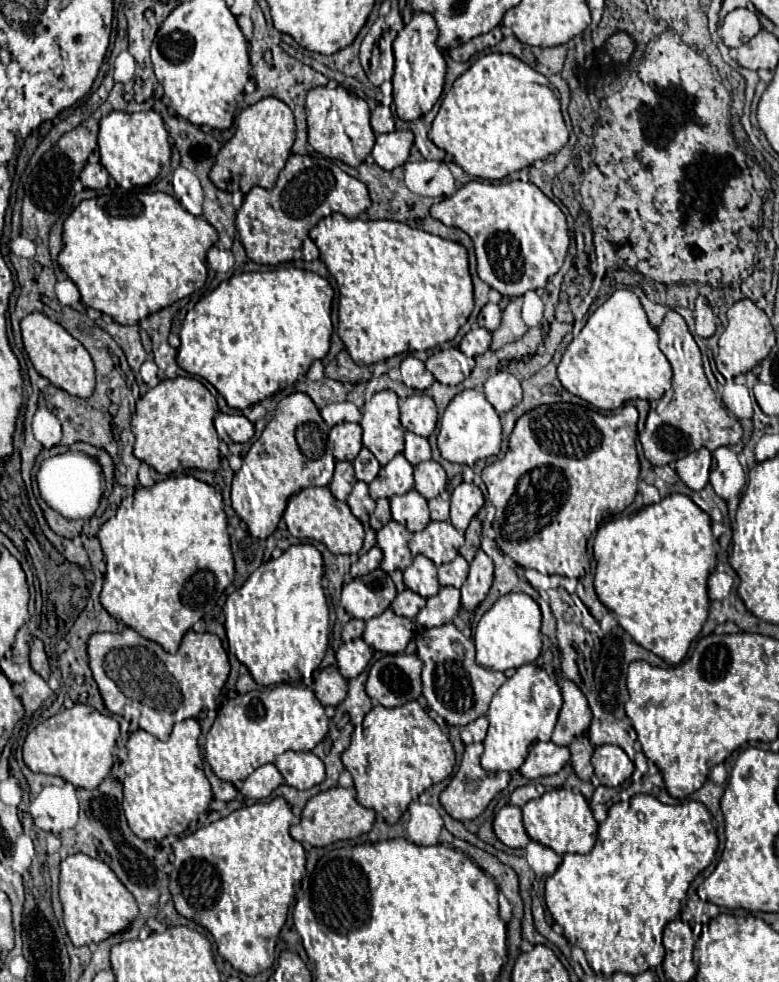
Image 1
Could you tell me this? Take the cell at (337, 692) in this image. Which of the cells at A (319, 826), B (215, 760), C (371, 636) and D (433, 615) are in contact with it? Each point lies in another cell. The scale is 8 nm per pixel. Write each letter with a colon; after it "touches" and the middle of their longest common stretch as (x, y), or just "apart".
A: apart
B: touches (316, 696)
C: apart
D: apart

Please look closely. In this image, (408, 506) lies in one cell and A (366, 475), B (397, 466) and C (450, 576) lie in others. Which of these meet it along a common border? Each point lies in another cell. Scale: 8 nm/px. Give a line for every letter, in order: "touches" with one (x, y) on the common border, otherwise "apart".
A: apart
B: touches (401, 493)
C: apart

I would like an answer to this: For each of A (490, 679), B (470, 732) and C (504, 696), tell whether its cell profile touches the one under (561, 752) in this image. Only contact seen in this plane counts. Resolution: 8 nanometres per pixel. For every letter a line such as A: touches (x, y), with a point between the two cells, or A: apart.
A: apart
B: apart
C: touches (530, 748)

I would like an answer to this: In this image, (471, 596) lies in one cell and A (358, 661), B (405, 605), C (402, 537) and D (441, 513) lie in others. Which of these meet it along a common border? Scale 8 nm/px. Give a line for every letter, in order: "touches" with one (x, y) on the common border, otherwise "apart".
A: apart
B: apart
C: apart
D: apart

